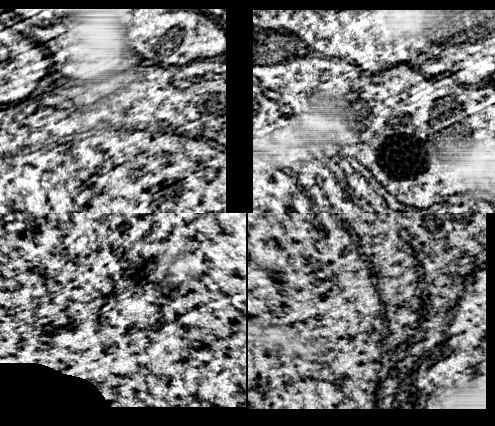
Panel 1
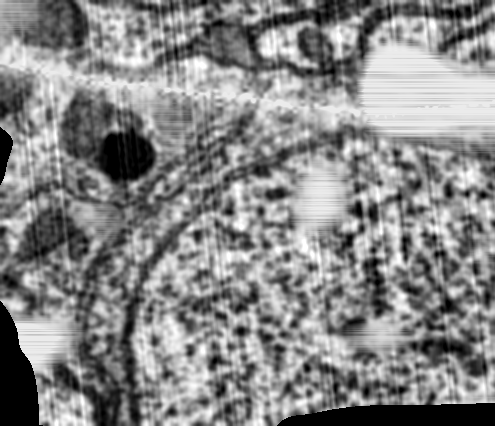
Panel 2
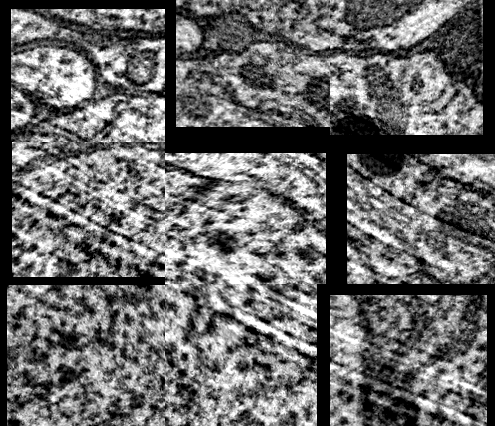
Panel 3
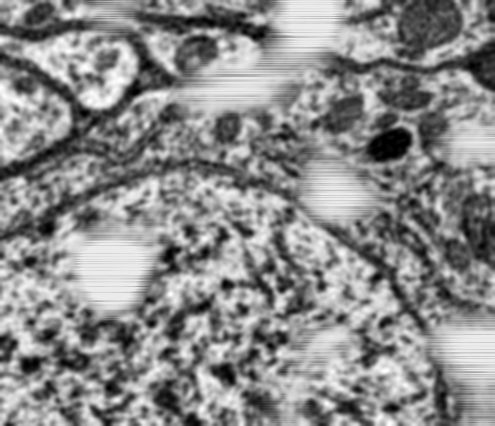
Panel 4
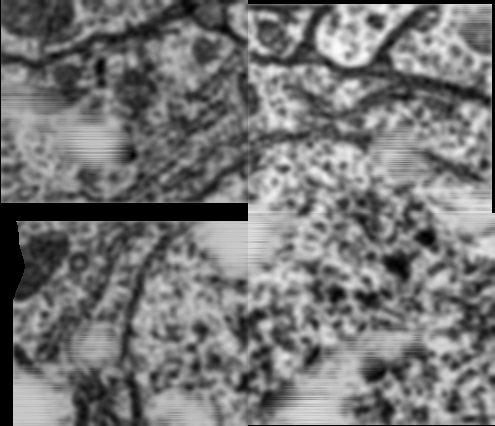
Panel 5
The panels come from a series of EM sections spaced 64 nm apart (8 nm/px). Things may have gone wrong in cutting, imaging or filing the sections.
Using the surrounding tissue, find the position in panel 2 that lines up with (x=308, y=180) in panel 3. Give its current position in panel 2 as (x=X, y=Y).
(x=187, y=184)

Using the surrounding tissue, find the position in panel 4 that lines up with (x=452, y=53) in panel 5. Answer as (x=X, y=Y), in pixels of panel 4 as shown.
(x=18, y=126)

